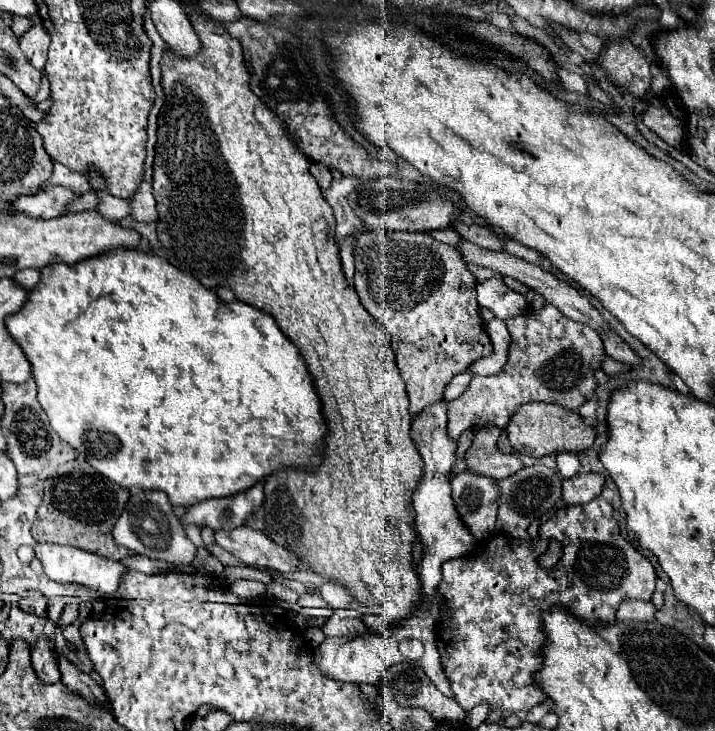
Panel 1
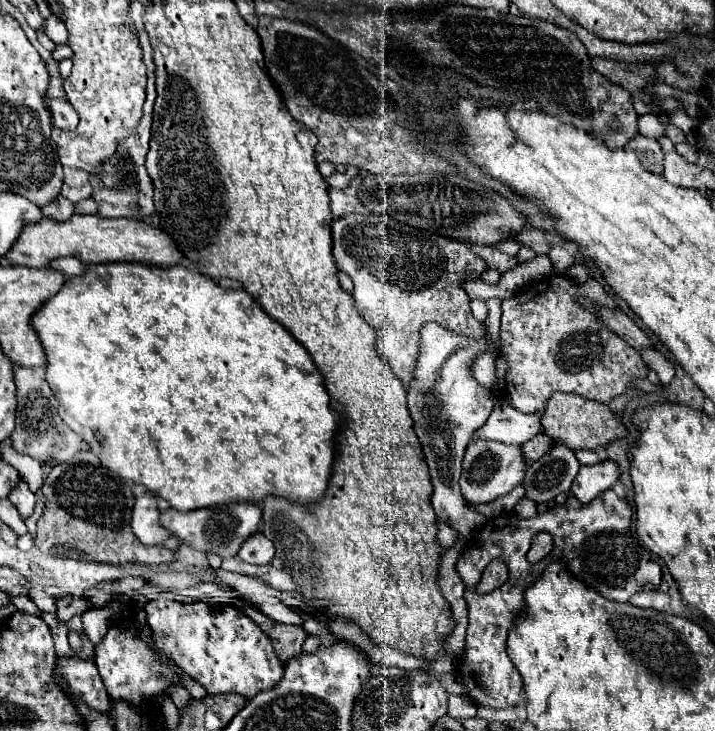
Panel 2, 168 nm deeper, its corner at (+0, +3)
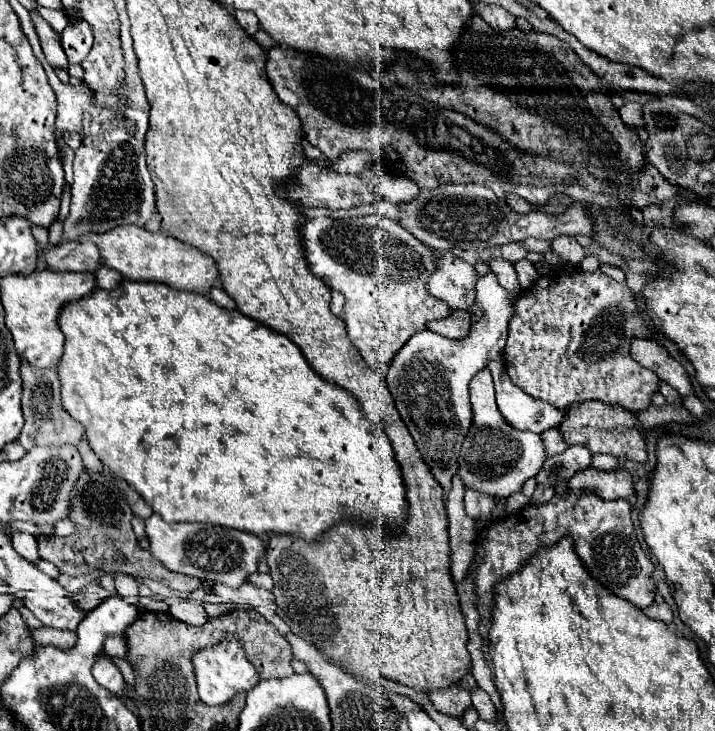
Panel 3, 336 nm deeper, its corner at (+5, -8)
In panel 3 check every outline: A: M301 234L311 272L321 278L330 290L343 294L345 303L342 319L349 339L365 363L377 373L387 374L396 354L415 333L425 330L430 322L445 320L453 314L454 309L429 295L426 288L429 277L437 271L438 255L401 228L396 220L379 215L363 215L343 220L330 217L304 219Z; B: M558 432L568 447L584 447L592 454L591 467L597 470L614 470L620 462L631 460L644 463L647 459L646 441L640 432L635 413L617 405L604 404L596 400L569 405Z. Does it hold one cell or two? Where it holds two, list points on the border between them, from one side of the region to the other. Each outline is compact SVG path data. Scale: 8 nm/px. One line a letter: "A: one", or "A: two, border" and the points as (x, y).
A: one
B: two, border (592, 455), (610, 454), (619, 462)

